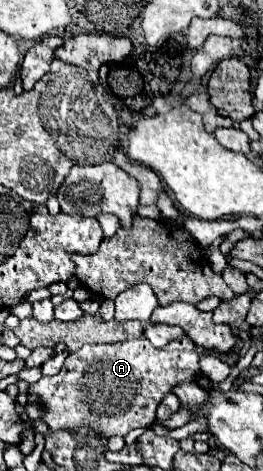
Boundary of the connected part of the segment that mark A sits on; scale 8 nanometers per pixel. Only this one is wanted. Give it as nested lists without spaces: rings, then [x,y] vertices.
[[[177,338],[169,342],[165,348],[155,348],[149,340],[125,340],[117,344],[85,344],[81,350],[67,356],[63,368],[55,376],[43,376],[41,380],[29,384],[29,394],[39,398],[39,406],[43,408],[41,420],[51,430],[69,430],[71,434],[77,434],[81,426],[87,426],[95,432],[99,432],[105,438],[111,438],[115,434],[127,436],[135,428],[149,428],[155,420],[155,410],[163,402],[167,394],[173,392],[175,386],[181,382],[197,382],[201,376],[199,366],[199,352],[191,338]]]

